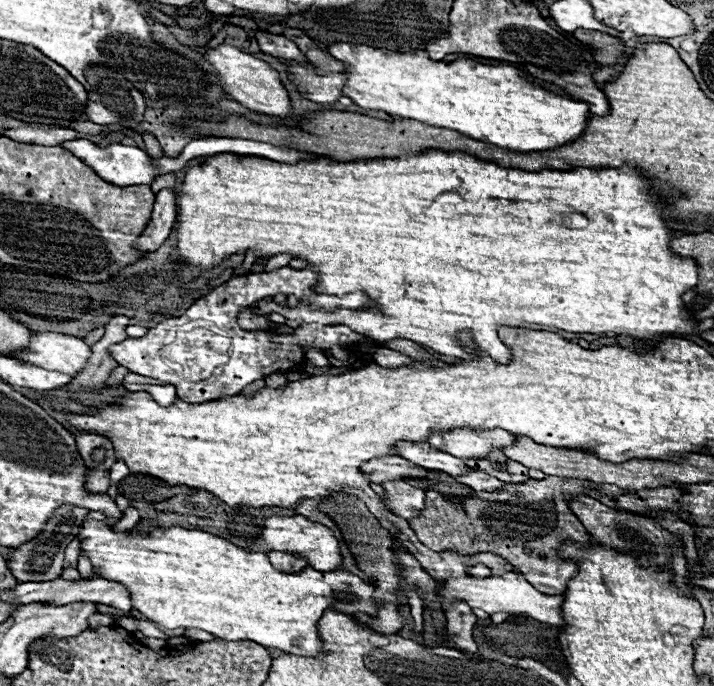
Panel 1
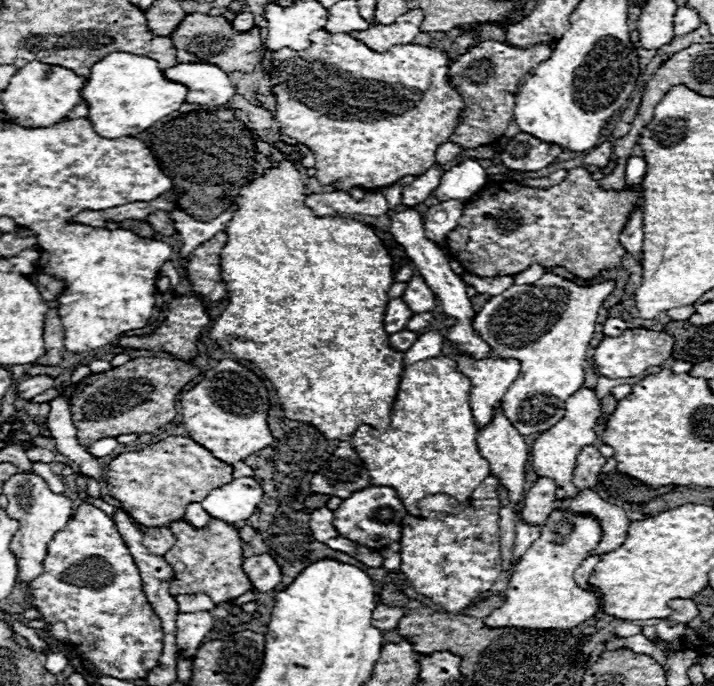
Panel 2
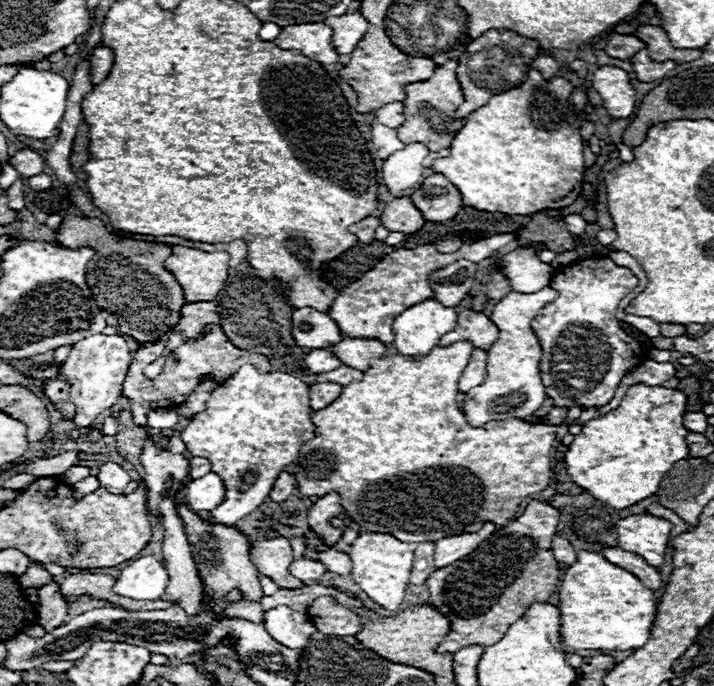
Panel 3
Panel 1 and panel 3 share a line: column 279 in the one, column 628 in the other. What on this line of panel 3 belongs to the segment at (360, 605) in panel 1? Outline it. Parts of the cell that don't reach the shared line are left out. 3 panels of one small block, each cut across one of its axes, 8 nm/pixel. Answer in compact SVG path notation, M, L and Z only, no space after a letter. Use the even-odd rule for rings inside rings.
M580 550L576 564L572 564L560 586L560 636L562 642L574 650L638 650L650 640L650 630L656 618L656 596L632 572L608 562L598 552Z

